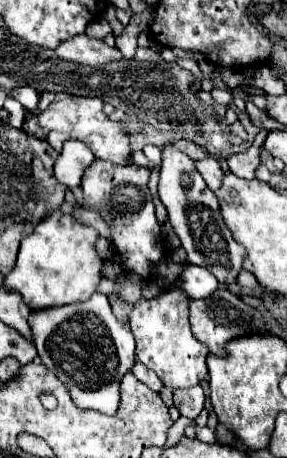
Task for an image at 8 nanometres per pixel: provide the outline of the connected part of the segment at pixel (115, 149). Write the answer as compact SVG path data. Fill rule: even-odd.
M43 92L39 94L37 108L25 112L23 130L35 138L47 140L57 152L61 150L65 140L77 138L87 144L99 160L107 160L113 164L131 162L131 144L127 140L127 132L123 130L121 122L115 122L107 114L103 114L103 102L99 98L83 98L65 92Z

